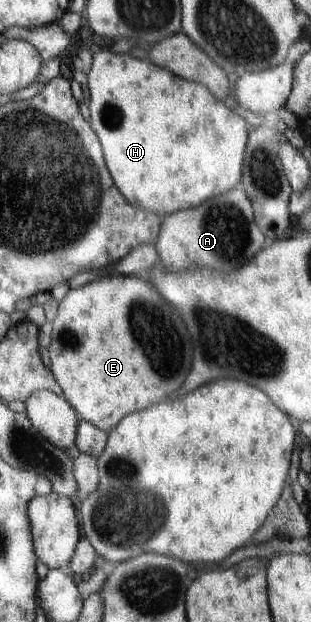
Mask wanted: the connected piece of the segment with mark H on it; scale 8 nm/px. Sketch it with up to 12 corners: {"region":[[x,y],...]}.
{"region":[[93,49],[90,120],[127,201],[238,187],[246,115]]}

